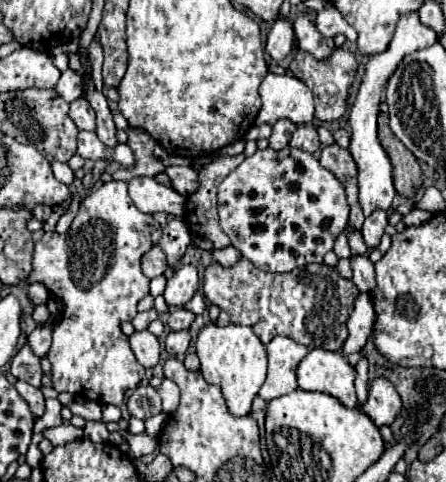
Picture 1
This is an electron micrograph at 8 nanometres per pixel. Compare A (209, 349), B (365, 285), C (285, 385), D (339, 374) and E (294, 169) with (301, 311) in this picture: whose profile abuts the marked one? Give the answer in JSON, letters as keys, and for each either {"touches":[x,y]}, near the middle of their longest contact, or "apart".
{"A":{"touches":[243,324]},"B":{"touches":[355,285]},"C":{"touches":[288,338]},"D":{"touches":[325,349]},"E":{"touches":[277,272]}}

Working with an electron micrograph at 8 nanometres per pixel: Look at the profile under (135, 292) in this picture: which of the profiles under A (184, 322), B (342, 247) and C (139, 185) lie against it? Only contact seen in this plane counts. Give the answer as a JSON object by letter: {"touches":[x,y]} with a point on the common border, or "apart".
{"A":"apart","B":"apart","C":{"touches":[134,203]}}

